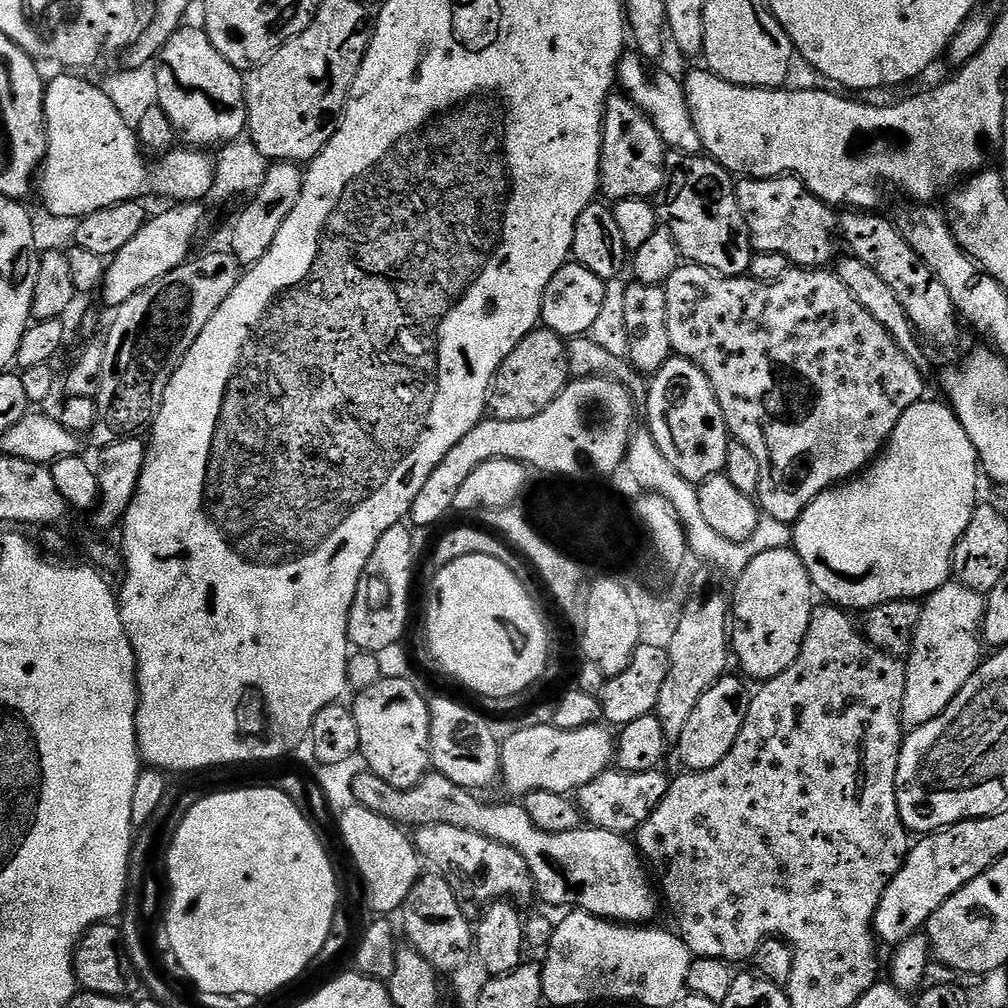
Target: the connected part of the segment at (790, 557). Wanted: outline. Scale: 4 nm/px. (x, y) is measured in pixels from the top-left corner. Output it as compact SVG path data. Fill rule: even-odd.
M781 546L778 550L766 550L758 554L746 566L746 570L735 577L736 589L730 595L730 648L734 660L740 663L739 671L749 681L773 680L782 670L786 670L798 658L806 630L810 624L810 614L814 607L814 589L804 563L795 550Z

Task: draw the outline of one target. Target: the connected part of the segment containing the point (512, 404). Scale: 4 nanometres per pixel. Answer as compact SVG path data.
M537 326L532 329L514 350L498 366L492 376L492 385L488 387L487 415L493 420L502 422L522 422L526 418L534 418L558 398L558 394L568 385L568 355L565 341L557 332L546 327Z

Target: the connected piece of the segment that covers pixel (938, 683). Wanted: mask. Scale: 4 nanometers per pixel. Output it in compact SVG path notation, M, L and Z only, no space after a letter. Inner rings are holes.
M955 582L944 584L923 601L904 670L908 691L902 698L900 719L905 729L911 730L938 718L980 667L985 607L986 600L981 593Z

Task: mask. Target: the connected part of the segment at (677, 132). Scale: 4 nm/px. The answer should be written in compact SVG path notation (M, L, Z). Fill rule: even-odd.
M639 54L621 56L615 77L619 91L632 100L634 106L650 120L654 130L658 130L665 149L672 151L673 148L674 151L680 152L679 154L684 156L701 155L700 139L692 125L688 103L684 97L683 83L672 76L648 76L647 67L649 68L649 65Z

